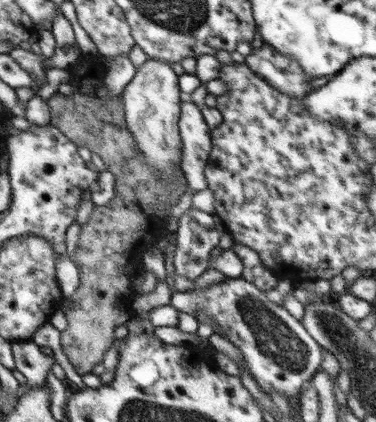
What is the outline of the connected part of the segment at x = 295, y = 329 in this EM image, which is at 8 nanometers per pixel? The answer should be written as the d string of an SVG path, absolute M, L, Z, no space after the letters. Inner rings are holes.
M240 277L224 278L201 291L173 292L169 299L177 311L193 316L201 311L225 331L225 338L241 351L249 372L266 394L276 392L282 397L294 397L302 393L304 381L320 365L320 347L302 325L284 308L270 303L264 291Z

